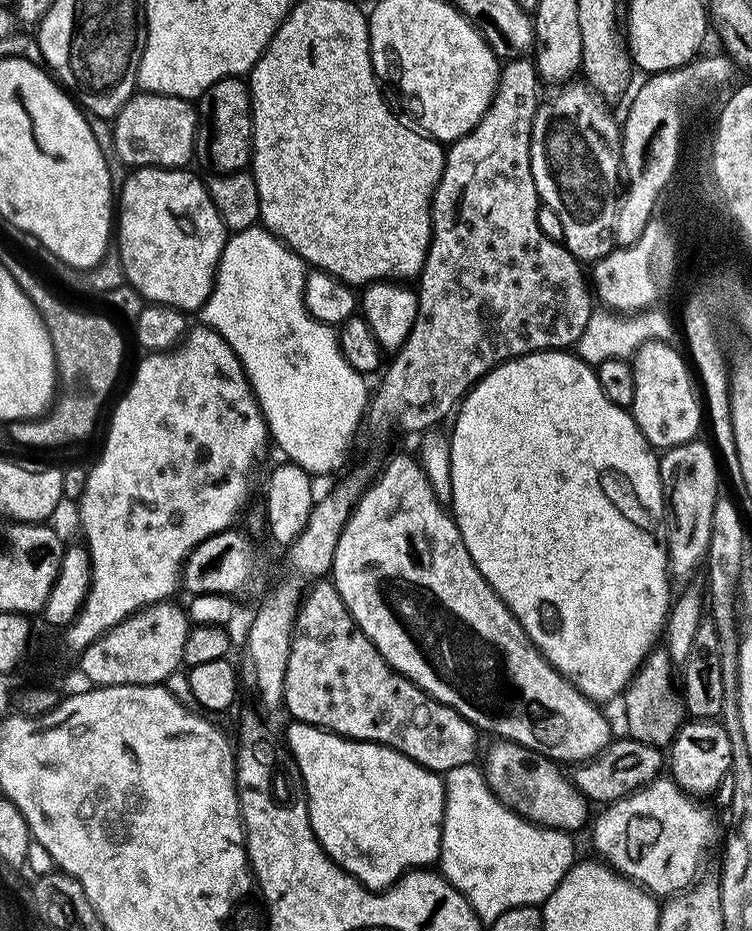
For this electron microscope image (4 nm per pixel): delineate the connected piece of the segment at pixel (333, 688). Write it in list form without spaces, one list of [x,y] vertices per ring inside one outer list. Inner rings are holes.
[[[320,578],[313,584],[316,585],[306,592],[298,605],[292,649],[285,672],[283,707],[288,708],[291,719],[301,724],[313,724],[315,728],[346,736],[349,740],[385,744],[437,774],[454,770],[454,766],[473,763],[477,759],[478,729],[450,706],[439,704],[434,697],[427,696],[417,684],[407,680],[384,661],[376,647],[352,621],[331,579]]]

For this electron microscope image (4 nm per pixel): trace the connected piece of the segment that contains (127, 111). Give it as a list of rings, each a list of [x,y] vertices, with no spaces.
[[[136,94],[114,118],[112,140],[128,166],[183,169],[198,143],[198,112],[183,96]]]

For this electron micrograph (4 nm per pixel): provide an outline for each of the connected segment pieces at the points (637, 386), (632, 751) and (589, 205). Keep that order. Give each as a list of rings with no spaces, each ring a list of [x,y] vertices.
[[[650,339],[640,345],[636,355],[630,360],[634,370],[634,402],[630,411],[638,430],[642,430],[648,443],[657,450],[673,448],[697,439],[700,412],[702,416],[701,401],[696,401],[697,389],[696,392],[692,389],[694,376],[690,371],[689,361],[681,349],[680,353],[672,346],[667,341]]]
[[[629,736],[622,738],[622,740],[613,739],[599,755],[573,769],[573,787],[591,803],[598,802],[600,806],[609,806],[659,779],[663,773],[660,771],[663,768],[665,771],[666,756],[661,749],[652,747],[648,743],[640,743]]]
[[[567,82],[553,87],[548,97],[536,105],[532,119],[532,145],[530,166],[536,195],[543,207],[554,210],[564,231],[563,245],[572,259],[595,262],[608,255],[614,247],[613,228],[618,207],[618,190],[622,184],[620,151],[621,125],[608,113],[605,97],[587,82]]]

